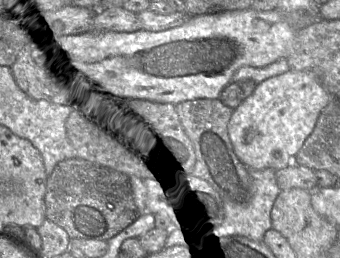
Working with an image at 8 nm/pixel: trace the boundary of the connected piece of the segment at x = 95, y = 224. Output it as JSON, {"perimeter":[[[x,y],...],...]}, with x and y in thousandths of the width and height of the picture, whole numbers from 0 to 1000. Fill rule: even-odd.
{"perimeter":[[[232,612],[168,632],[141,682],[132,826],[135,849],[182,880],[206,926],[300,934],[324,930],[409,841],[374,678]]]}

